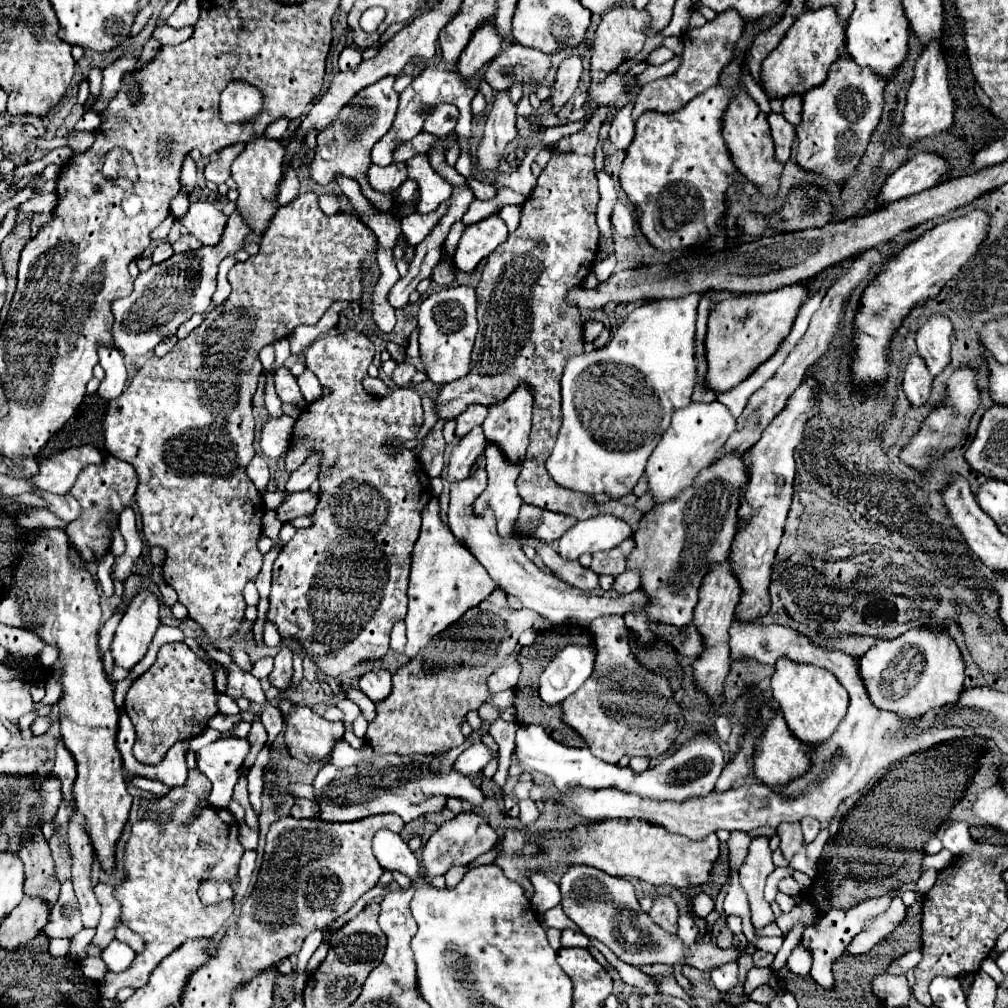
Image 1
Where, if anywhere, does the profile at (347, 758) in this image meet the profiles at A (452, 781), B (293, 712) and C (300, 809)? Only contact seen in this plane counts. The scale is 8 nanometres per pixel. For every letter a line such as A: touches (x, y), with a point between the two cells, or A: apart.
A: touches (342, 767)
B: touches (333, 747)
C: apart

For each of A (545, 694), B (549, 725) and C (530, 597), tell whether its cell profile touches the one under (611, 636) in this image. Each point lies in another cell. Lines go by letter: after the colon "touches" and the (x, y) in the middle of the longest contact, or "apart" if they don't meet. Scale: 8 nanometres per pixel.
A: touches (587, 677)
B: touches (571, 727)
C: touches (604, 617)

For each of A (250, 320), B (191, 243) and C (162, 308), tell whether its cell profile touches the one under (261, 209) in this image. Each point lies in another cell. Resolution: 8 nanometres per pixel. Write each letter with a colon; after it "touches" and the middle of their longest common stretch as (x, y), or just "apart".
A: touches (270, 220)
B: apart
C: touches (244, 222)

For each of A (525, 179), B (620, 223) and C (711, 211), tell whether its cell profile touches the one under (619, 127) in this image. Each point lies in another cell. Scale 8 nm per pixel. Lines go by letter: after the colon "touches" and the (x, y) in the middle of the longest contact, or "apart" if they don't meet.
A: apart
B: apart
C: touches (633, 136)

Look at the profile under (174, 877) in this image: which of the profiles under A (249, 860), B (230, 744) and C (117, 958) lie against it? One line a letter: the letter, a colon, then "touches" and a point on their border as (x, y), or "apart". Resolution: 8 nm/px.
A: touches (238, 866)
B: touches (208, 781)
C: touches (124, 970)

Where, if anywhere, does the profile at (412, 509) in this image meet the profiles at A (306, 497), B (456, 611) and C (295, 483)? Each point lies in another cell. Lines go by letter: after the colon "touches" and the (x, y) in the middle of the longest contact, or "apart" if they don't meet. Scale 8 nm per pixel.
A: touches (317, 504)
B: touches (411, 555)
C: touches (306, 458)

